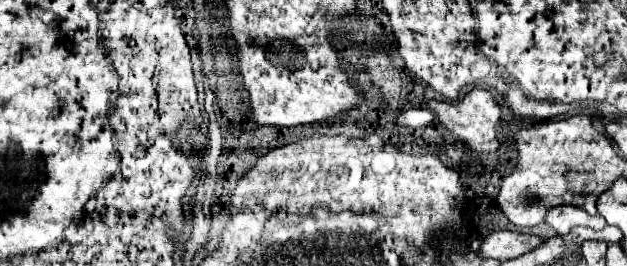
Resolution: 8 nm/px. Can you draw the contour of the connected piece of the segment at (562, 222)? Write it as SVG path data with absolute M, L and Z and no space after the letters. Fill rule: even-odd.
M556 206L548 212L546 224L556 230L556 234L564 236L568 234L574 226L590 226L594 230L602 230L606 226L602 216L590 216L582 208L576 206Z

